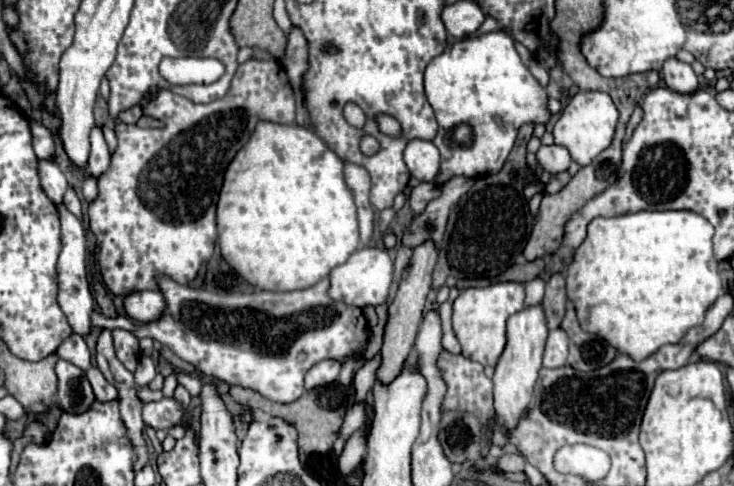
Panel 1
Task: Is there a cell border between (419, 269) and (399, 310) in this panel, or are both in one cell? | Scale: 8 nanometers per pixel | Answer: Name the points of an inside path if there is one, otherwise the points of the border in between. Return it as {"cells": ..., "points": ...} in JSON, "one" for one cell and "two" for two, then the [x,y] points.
{"cells":"one","points":[[412,291]]}

